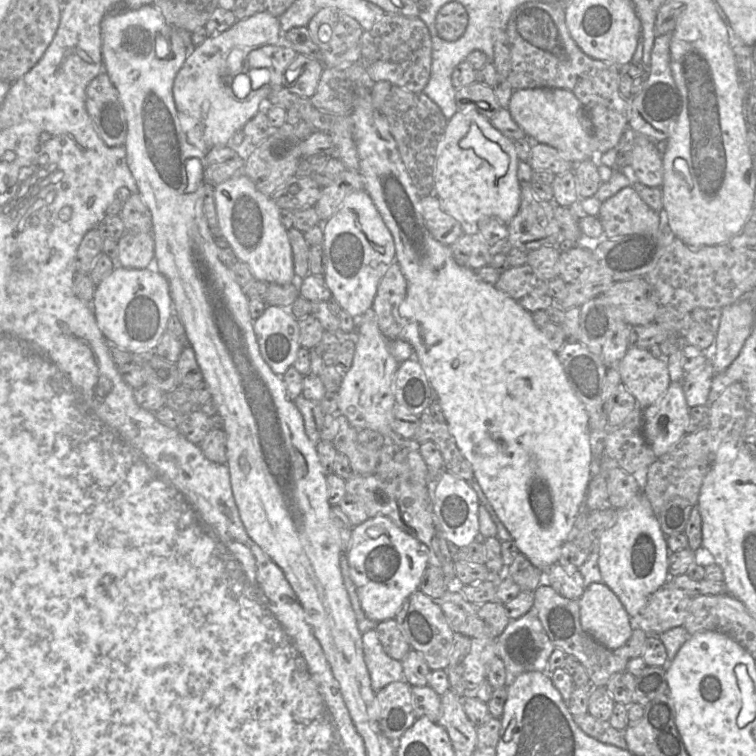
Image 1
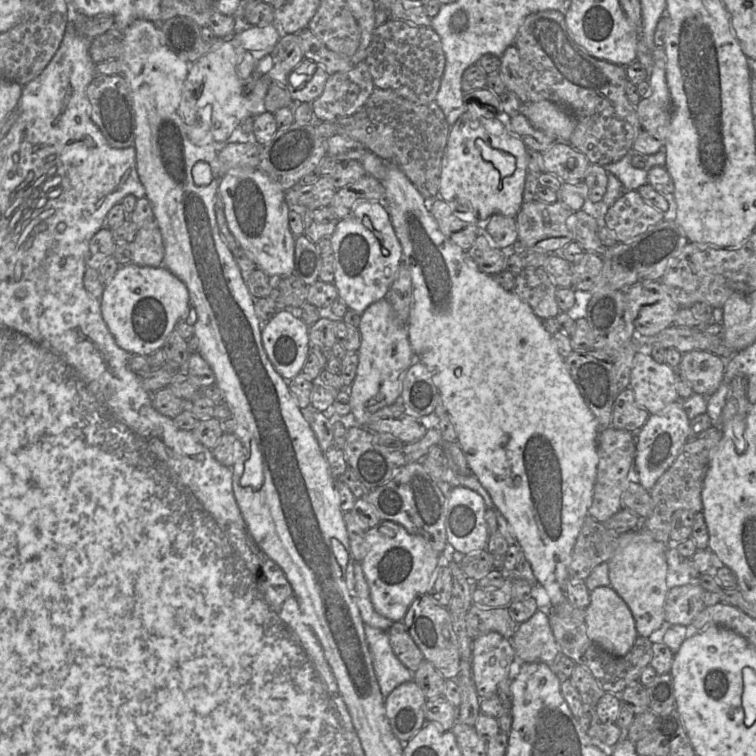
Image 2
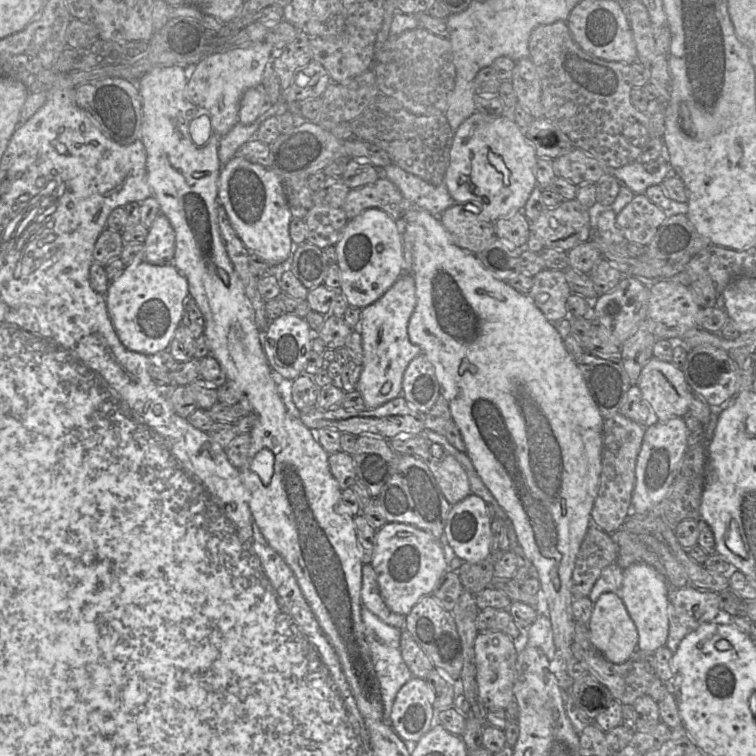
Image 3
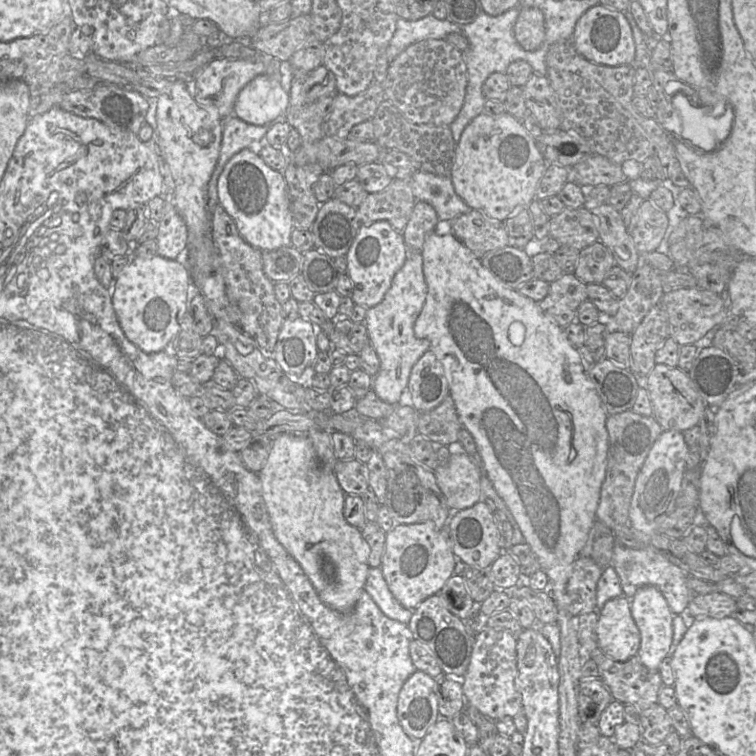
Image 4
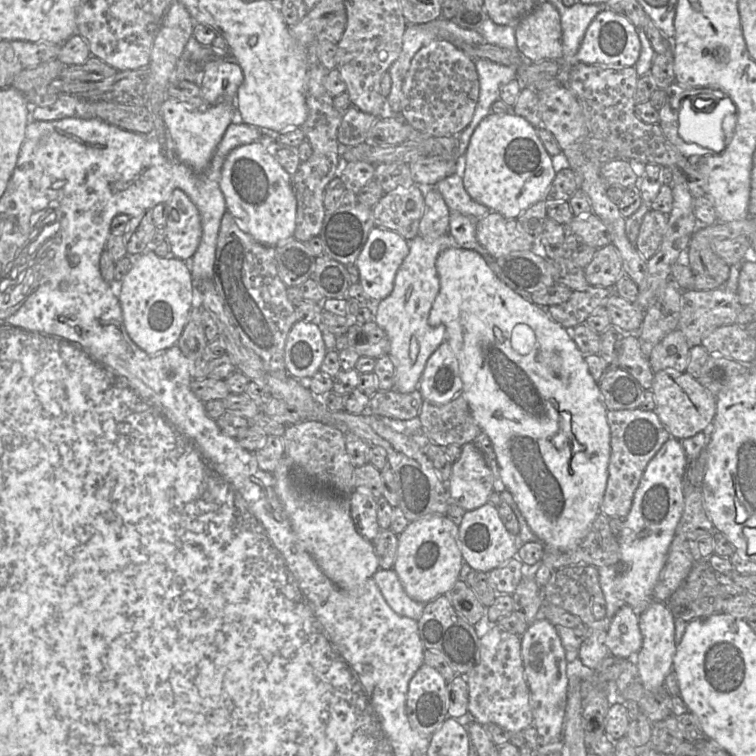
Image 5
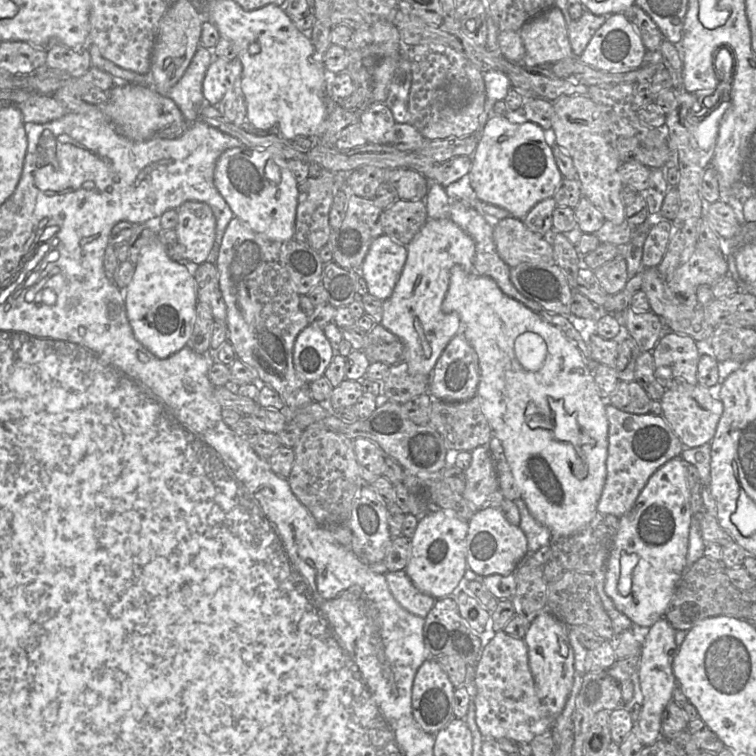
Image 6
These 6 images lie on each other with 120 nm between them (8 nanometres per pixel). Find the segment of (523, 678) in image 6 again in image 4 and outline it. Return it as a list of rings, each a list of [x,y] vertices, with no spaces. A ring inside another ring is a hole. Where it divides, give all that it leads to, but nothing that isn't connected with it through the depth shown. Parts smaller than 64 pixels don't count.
[[[486,627],[475,635],[470,664],[461,679],[464,698],[483,715],[499,720],[513,718],[523,710],[517,688],[517,637],[502,628]]]

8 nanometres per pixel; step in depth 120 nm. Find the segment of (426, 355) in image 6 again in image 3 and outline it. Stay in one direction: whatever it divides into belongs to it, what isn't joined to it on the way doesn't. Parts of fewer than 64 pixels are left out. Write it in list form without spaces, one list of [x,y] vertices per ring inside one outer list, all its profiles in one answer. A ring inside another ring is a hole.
[[[402,274],[402,275],[398,278],[398,280],[393,284],[393,286],[392,286],[390,289],[388,289],[388,290],[386,291],[386,293],[385,293],[380,299],[378,299],[378,300],[377,300],[376,302],[374,302],[373,304],[371,304],[371,305],[369,305],[369,306],[367,306],[367,307],[365,307],[365,308],[362,309],[361,320],[360,320],[360,324],[359,324],[359,326],[358,326],[358,329],[353,329],[353,330],[358,330],[358,332],[361,334],[361,337],[362,337],[362,348],[363,348],[362,372],[361,372],[361,374],[360,374],[360,378],[359,378],[359,381],[358,381],[358,384],[357,384],[357,389],[356,389],[356,390],[359,391],[359,392],[362,394],[363,400],[364,400],[364,404],[365,404],[365,406],[366,406],[366,410],[375,409],[375,408],[377,408],[377,407],[380,407],[380,406],[382,406],[383,404],[387,403],[388,401],[393,400],[393,399],[395,399],[395,398],[397,398],[397,397],[399,397],[399,396],[402,395],[402,381],[403,381],[404,372],[405,372],[405,370],[407,369],[409,363],[410,363],[415,357],[417,357],[418,355],[420,355],[420,354],[422,353],[421,348],[420,348],[419,346],[413,344],[413,343],[409,340],[409,337],[408,337],[408,323],[409,323],[410,317],[411,317],[411,315],[412,315],[412,313],[413,313],[413,311],[414,311],[414,309],[415,309],[415,306],[416,306],[416,288],[415,288],[414,277],[413,277],[412,274]]]

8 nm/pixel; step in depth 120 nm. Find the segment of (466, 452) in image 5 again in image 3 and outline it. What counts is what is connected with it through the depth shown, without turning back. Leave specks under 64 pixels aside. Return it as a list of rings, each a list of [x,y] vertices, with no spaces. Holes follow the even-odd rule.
[[[447,455],[442,461],[432,457],[427,464],[451,505],[472,493],[465,469],[452,455]]]

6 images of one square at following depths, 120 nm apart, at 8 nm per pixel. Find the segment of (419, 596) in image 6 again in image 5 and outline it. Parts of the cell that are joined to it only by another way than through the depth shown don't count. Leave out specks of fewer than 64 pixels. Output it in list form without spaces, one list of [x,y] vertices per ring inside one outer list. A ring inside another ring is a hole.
[[[378,569],[372,578],[387,604],[397,614],[416,621],[421,618],[426,603],[408,596],[394,569]]]

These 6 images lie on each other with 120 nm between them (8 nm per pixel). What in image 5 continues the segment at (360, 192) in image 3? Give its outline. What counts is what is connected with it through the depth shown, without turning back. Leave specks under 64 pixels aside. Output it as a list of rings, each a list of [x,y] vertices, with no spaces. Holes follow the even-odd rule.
[[[417,184],[384,194],[372,209],[375,226],[394,231],[407,241],[413,240],[419,234],[424,197],[425,190]]]

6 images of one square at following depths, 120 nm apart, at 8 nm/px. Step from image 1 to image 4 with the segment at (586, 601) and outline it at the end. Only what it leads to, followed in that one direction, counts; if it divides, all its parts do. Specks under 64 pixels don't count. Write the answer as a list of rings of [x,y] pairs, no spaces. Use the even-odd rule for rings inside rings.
[[[625,596],[608,600],[598,611],[597,644],[607,656],[626,661],[638,654],[640,632]]]

